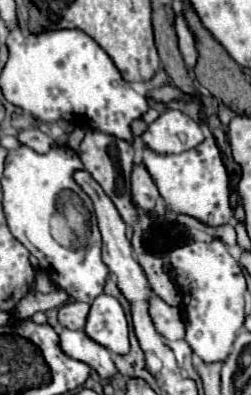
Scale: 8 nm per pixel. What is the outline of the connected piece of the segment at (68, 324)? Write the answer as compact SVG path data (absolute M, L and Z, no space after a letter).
M70 301L58 309L58 323L66 329L84 329L90 305L80 301Z

